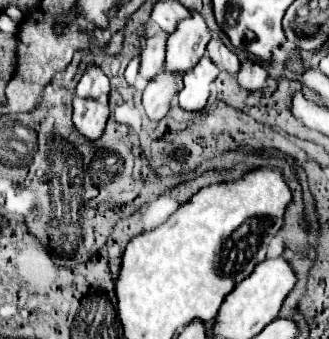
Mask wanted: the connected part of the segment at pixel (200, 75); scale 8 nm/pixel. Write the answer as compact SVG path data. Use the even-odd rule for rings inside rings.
M204 55L196 67L184 75L184 89L178 95L180 107L186 107L186 111L202 109L210 97L210 83L216 79L218 71L220 69L214 65L214 61Z

